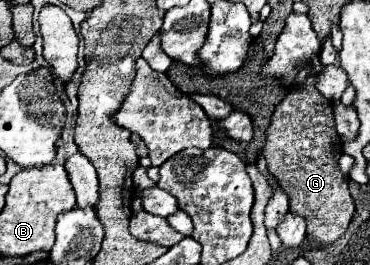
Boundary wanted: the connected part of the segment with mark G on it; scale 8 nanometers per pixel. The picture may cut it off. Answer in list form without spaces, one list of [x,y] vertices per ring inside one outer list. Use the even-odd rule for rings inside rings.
[[[311,77],[303,87],[291,89],[275,107],[263,155],[269,173],[275,175],[281,189],[287,193],[291,211],[305,217],[307,237],[313,239],[317,247],[327,247],[339,239],[353,217],[353,197],[337,165],[343,147],[333,123],[333,103],[315,89]]]

